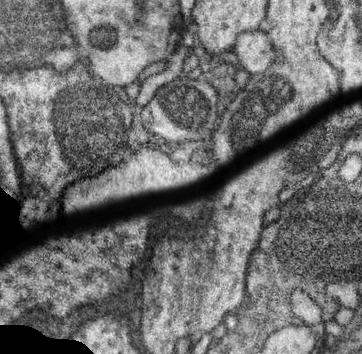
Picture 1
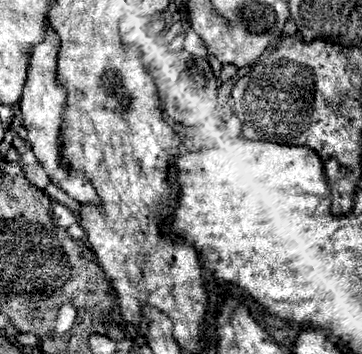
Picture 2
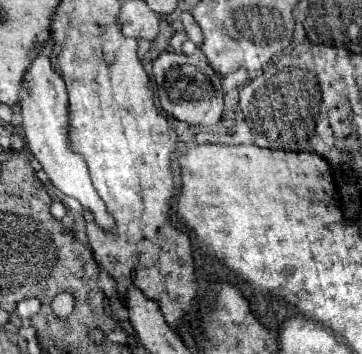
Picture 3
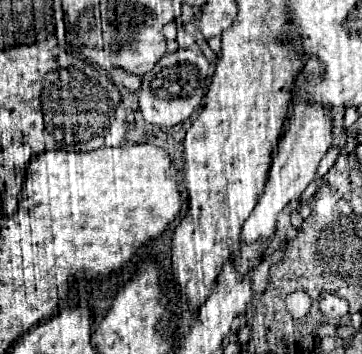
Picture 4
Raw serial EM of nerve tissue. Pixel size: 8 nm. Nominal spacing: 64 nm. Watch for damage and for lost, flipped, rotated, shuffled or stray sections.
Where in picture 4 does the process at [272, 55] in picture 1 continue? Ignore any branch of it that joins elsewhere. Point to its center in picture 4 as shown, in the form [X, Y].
[219, 13]

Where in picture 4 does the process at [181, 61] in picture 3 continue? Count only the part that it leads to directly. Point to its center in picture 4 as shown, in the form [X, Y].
[169, 94]

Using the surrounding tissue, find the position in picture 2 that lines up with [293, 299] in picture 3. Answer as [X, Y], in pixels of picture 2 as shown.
[299, 306]

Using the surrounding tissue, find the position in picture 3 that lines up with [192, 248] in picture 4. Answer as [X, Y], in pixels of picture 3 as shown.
[169, 248]

